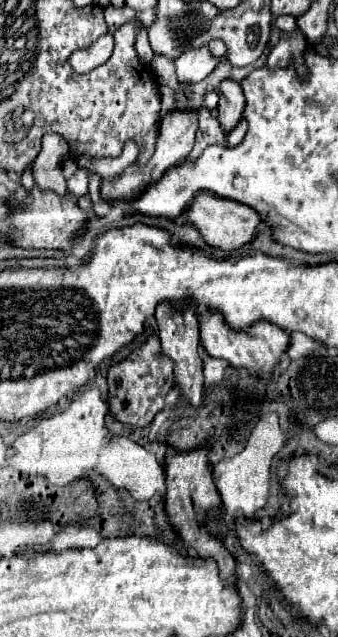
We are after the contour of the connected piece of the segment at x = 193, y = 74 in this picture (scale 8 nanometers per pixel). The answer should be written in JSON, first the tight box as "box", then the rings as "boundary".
{"box":[177,46,225,84],"boundary":[[[201,46],[201,48],[191,48],[185,50],[177,60],[177,78],[183,84],[197,84],[203,78],[207,78],[219,62],[223,62],[225,56],[213,56],[209,46]]]}

